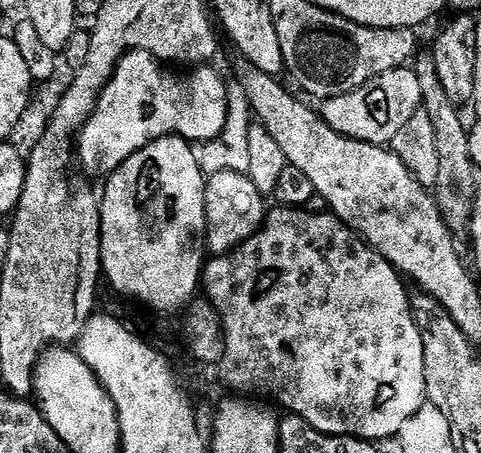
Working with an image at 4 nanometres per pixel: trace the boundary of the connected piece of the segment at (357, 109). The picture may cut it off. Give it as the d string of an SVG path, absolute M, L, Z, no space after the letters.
M405 67L386 71L386 75L378 75L374 80L368 81L362 87L349 93L327 98L321 104L324 106L319 106L318 112L331 129L338 131L344 137L371 145L387 146L394 139L394 135L398 135L398 131L402 131L402 127L406 127L406 123L410 123L410 115L421 112L421 99L422 87L418 87L418 75L415 68Z

